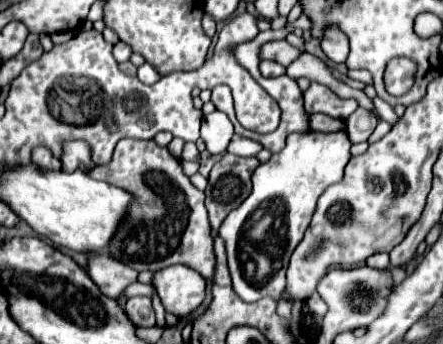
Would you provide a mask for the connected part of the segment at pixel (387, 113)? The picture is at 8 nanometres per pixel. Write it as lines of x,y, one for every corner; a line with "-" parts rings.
375,97
375,99
373,99
373,103
375,103
375,109
377,109
377,115
379,115
383,121
387,121
389,125
395,125
395,123
399,121
399,117
397,117
397,115
395,115
395,111
393,111
393,107
389,107
383,99

